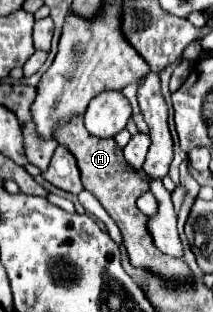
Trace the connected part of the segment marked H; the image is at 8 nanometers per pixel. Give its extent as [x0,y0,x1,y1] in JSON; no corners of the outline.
[54,115,192,281]

